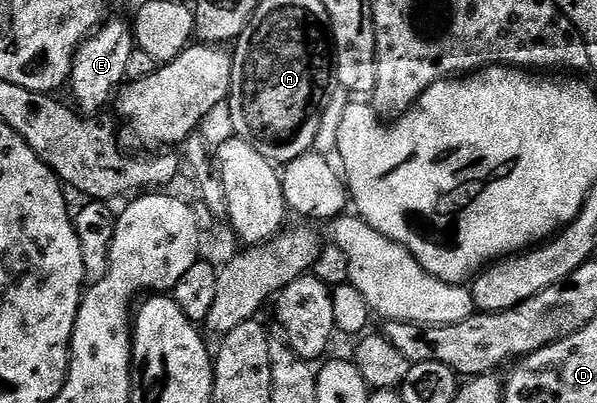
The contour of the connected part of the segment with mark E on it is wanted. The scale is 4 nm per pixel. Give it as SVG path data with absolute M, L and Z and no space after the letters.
M113 19L101 24L78 46L78 51L74 54L68 91L74 94L73 106L86 117L105 112L102 110L109 103L111 106L116 92L127 82L128 57L132 57L136 46L134 32L127 20L125 23L122 19Z

